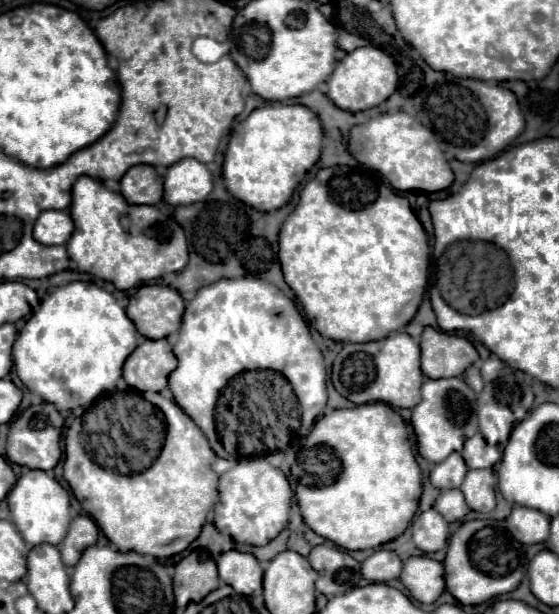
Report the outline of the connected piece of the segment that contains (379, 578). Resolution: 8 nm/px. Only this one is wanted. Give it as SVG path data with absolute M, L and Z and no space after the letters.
M379 549L363 561L361 575L371 583L387 583L387 581L399 577L401 565L403 565L401 559L393 551Z

